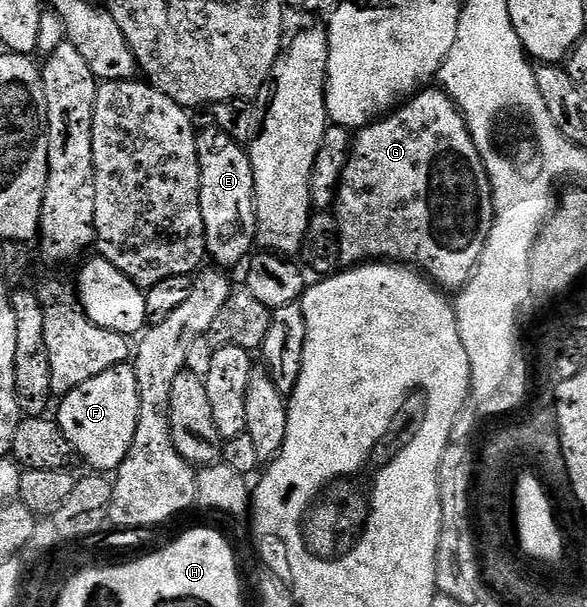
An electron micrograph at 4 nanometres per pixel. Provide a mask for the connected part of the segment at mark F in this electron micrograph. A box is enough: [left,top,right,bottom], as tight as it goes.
[56,364,140,472]

